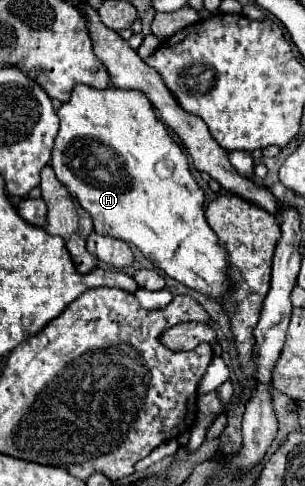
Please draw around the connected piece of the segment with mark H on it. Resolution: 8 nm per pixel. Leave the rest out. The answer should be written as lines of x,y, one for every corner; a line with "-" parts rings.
77,85
69,103
61,105
57,115
59,133
53,145
51,167
67,189
75,193
81,207
91,213
95,231
135,245
165,275
207,295
209,299
215,299
217,303
223,303
223,297
231,291
231,279
227,273
229,253
223,245
219,245
217,235
209,229
203,213
205,195
197,179
191,175
185,149
173,141
169,129
155,115
151,101
139,91
125,91
117,87
101,91

